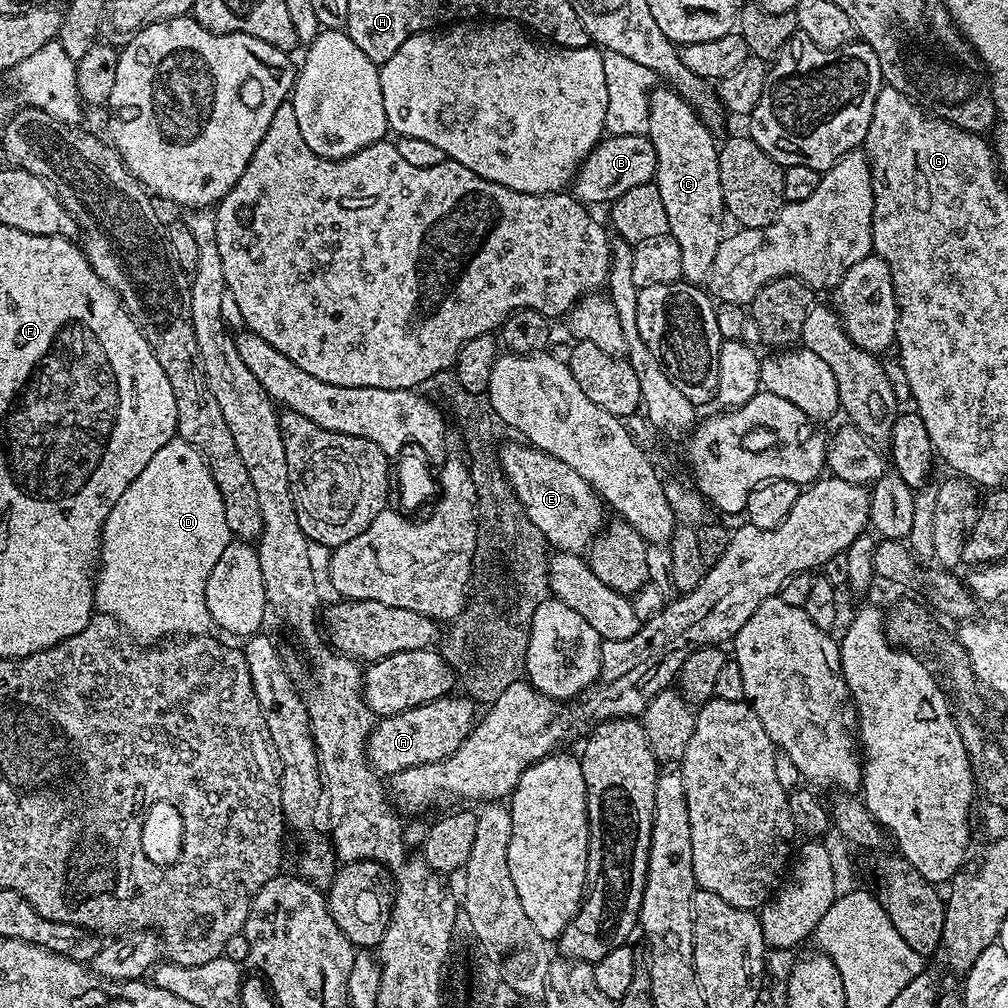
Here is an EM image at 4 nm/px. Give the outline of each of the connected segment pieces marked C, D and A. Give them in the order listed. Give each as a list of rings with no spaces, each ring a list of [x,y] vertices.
[[[657,87],[655,91],[648,97],[648,131],[646,135],[652,140],[654,150],[657,151],[657,170],[654,182],[658,186],[658,194],[662,194],[662,206],[666,209],[666,222],[668,223],[668,235],[674,238],[674,242],[678,242],[678,250],[682,250],[682,277],[687,283],[703,285],[707,281],[710,274],[710,266],[714,266],[714,254],[718,254],[718,246],[722,239],[722,231],[720,232],[720,223],[726,220],[726,209],[724,207],[724,199],[722,198],[722,182],[718,178],[718,140],[712,137],[712,132],[703,124],[705,121],[698,115],[697,109],[685,100],[677,91],[671,87]]]
[[[173,438],[170,442],[166,442],[166,446],[162,446],[162,450],[158,450],[158,454],[154,454],[154,458],[150,458],[146,470],[142,470],[142,474],[138,474],[138,478],[134,478],[134,482],[130,482],[130,486],[126,486],[126,494],[122,494],[122,498],[118,498],[114,510],[110,510],[110,514],[106,518],[104,529],[100,531],[98,571],[94,576],[95,607],[99,611],[113,616],[128,631],[128,635],[133,640],[145,646],[152,646],[157,642],[167,641],[169,638],[205,635],[213,627],[213,623],[210,610],[207,609],[207,604],[204,601],[204,591],[207,579],[210,578],[210,572],[222,555],[220,544],[208,544],[208,540],[220,540],[220,528],[216,528],[216,524],[220,524],[220,512],[223,508],[222,494],[218,494],[218,486],[214,486],[214,478],[199,452],[190,447],[185,440],[179,438]]]
[[[449,694],[417,708],[383,717],[368,736],[368,762],[377,773],[395,774],[452,756],[476,727],[477,705],[467,695]]]

